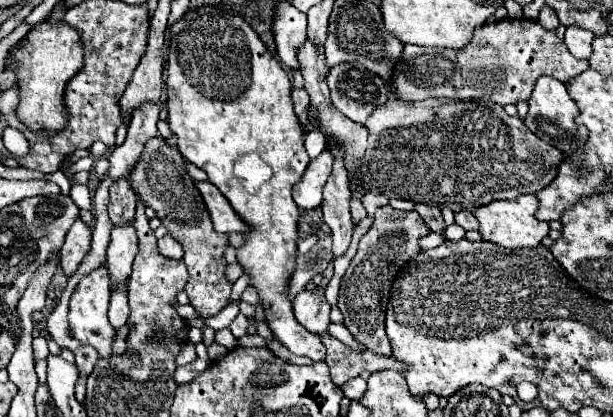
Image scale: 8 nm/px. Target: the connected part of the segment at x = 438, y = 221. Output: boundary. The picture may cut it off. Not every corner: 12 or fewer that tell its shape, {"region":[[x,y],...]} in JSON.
{"region":[[416,204],[430,232],[444,234],[447,225],[438,208]]}

